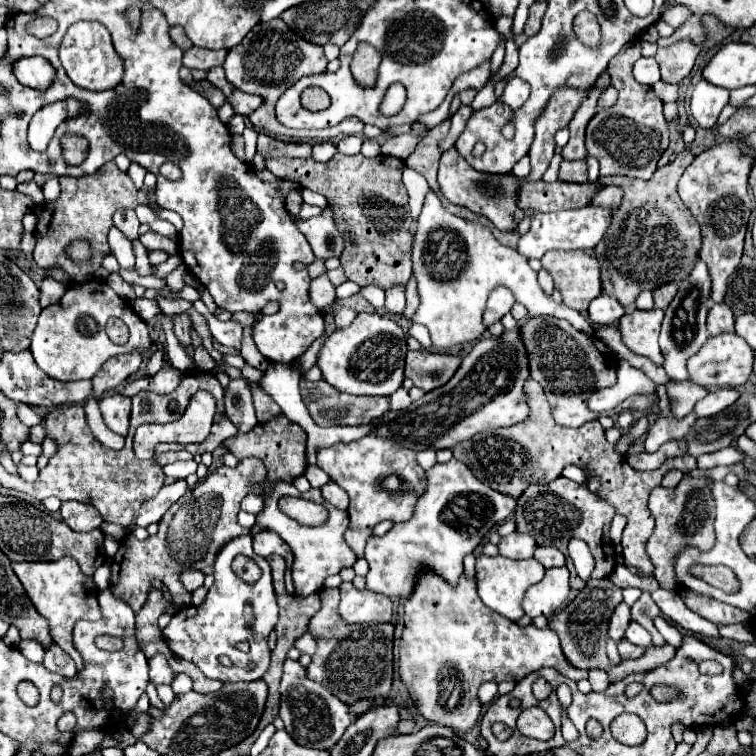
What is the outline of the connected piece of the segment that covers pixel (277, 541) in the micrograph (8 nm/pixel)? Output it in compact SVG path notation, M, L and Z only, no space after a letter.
M258 531L254 535L254 551L260 557L270 557L270 555L278 553L278 555L286 557L288 563L290 563L290 557L292 557L288 543L284 543L284 539L280 539L280 535L276 535L272 531Z

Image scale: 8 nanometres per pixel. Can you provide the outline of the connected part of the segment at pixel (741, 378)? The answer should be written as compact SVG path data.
M720 333L716 337L710 337L708 343L694 357L690 357L688 373L690 381L702 387L740 387L750 379L752 363L754 349L748 347L744 339L740 339L734 333Z

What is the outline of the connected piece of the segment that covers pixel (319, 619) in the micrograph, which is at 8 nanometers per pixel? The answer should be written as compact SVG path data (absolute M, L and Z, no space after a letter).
M322 589L320 591L322 609L310 619L310 633L316 633L318 649L312 655L308 667L308 677L312 681L328 687L340 701L354 703L358 699L380 699L386 697L392 687L394 677L394 625L392 623L344 623L338 613L340 591Z

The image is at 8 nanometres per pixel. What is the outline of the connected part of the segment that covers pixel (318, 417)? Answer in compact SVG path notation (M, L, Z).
M300 381L302 389L302 399L304 405L308 407L312 419L320 427L332 427L332 425L364 425L388 411L388 399L386 397L356 397L356 395L346 395L330 387L326 381Z

